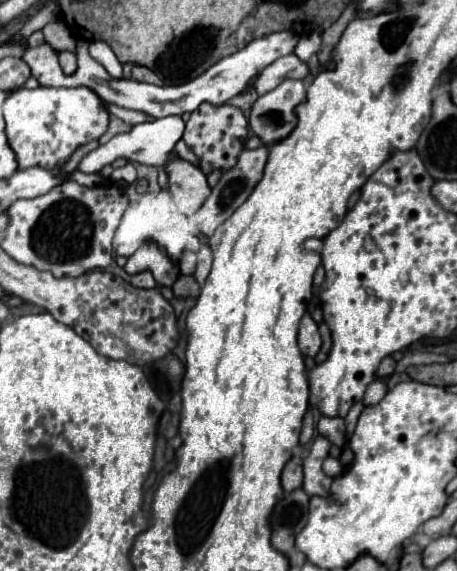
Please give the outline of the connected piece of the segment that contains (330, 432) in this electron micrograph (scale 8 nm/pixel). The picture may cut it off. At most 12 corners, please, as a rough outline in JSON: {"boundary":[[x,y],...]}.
{"boundary":[[321,415],[319,435],[337,447],[345,443],[341,417]]}

